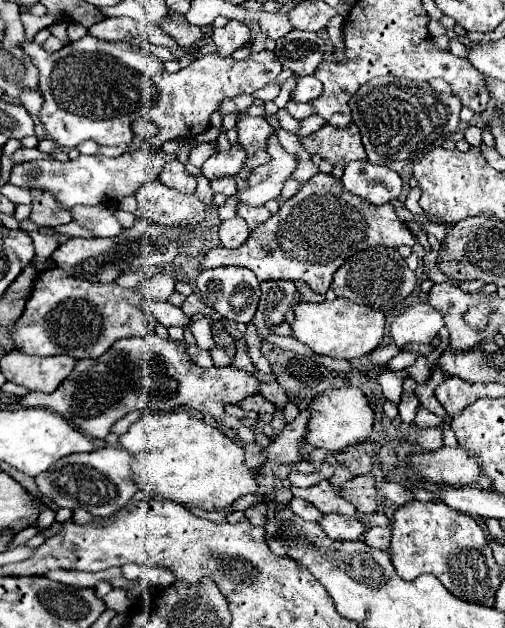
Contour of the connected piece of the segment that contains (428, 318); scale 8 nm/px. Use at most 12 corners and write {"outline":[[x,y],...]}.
{"outline":[[414,304],[390,324],[398,348],[430,344],[442,326],[434,306]]}

